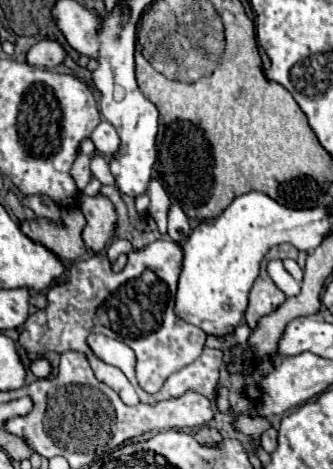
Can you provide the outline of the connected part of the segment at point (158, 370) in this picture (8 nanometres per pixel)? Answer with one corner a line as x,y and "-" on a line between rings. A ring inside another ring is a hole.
156,240
140,250
132,250
128,254
128,264
122,272
112,272
106,254
94,254
88,258
88,262
72,262
72,268
64,280
54,284
48,290
48,306
44,310
36,310
28,320
24,322
20,330
20,346
26,350
26,356
30,360
28,370
36,378
46,378
52,374
52,364
44,358
44,352
66,352
66,350
78,350
86,354
94,376
116,390
120,398
126,404
138,404
134,386
128,382
122,370
116,366
108,366
100,362
90,346
86,344
88,334
100,332
112,338
124,340
138,356
138,382
146,392
158,392
164,384
164,380
180,370
182,366
190,364
198,358
198,354
204,348
206,334
184,320
180,320
174,314
174,296
176,296
176,284
182,270
182,248
172,240
-
150,270
156,274
158,280
142,280
142,274
-
108,298
118,298
116,302
106,302
-
130,302
140,302
148,306
128,306
-
96,310
112,310
112,326
98,326
94,322

